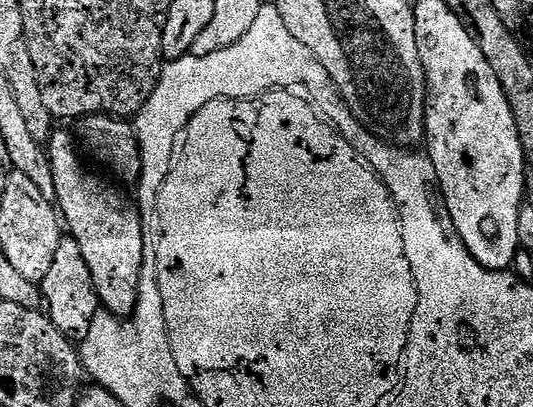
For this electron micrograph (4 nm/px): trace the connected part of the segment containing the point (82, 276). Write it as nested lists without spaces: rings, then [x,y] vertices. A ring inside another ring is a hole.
[[[62,236],[59,240],[55,260],[39,285],[44,309],[55,328],[59,328],[59,332],[70,340],[85,338],[87,332],[91,332],[91,320],[99,316],[99,303],[95,284],[91,280],[91,268],[87,268],[87,260],[83,260],[83,252],[72,236]]]

